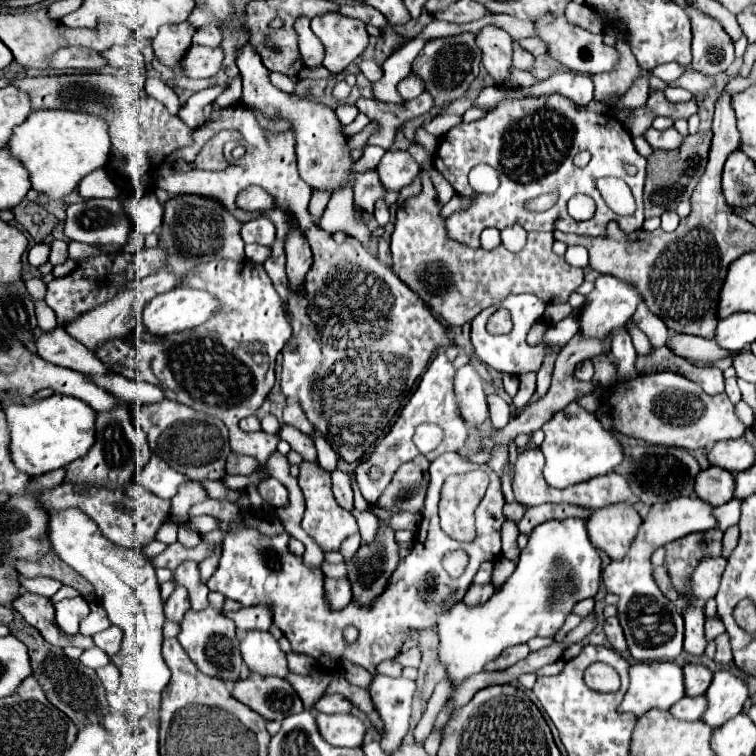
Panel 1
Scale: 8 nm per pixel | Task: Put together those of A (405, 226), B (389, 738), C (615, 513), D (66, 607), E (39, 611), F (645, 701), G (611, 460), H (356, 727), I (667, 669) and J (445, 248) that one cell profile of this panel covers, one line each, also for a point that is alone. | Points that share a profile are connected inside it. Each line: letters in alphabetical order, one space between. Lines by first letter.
A J
B
C
D
E
F I
G
H

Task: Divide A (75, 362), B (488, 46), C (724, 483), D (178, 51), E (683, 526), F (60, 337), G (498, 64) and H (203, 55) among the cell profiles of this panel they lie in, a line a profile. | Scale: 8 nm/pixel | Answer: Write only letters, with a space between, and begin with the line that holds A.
A F
B G
C
D
E
H

